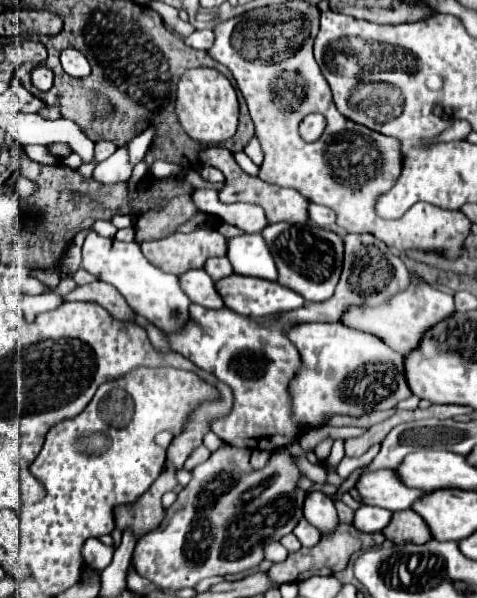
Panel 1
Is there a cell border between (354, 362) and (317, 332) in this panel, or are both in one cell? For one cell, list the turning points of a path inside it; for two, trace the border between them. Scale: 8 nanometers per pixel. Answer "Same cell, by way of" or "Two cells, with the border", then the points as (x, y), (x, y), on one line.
Same cell, by way of (339, 350)

